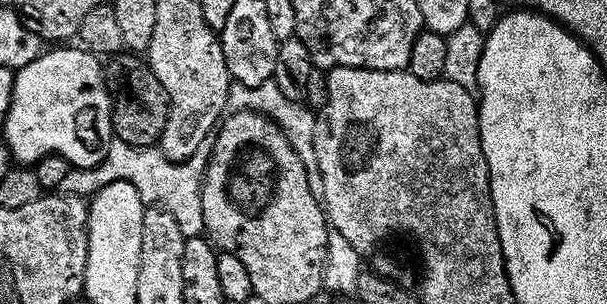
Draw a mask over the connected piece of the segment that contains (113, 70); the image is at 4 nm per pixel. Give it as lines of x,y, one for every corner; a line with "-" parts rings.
121,53
109,58
104,75
112,98
115,138
135,147
156,147
163,140
172,112
172,103
162,81
158,81
147,62
136,53

